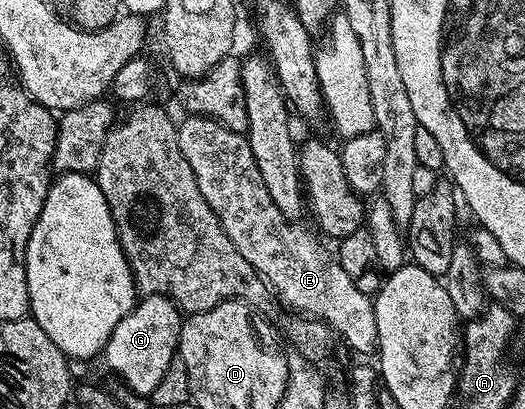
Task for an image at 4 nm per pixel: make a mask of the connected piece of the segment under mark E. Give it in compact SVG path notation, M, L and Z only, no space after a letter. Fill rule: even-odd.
M193 114L185 119L178 126L178 148L182 148L182 156L186 164L190 164L194 180L198 180L198 188L202 188L202 196L206 196L206 204L214 208L214 216L218 216L226 236L234 240L234 248L238 248L238 252L250 260L278 302L289 306L297 315L326 323L343 341L345 338L350 345L356 346L358 353L371 355L377 349L373 299L354 288L354 280L342 272L339 261L320 247L319 240L308 234L306 227L299 226L299 221L288 219L278 210L278 204L270 200L270 192L266 192L258 164L254 164L254 152L250 152L247 137L215 122L213 118L203 118L201 114Z

